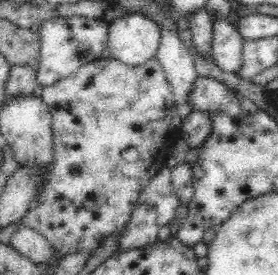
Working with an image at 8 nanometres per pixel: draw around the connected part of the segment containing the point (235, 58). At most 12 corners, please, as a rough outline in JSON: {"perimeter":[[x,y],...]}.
{"perimeter":[[226,18],[212,19],[211,60],[241,66],[244,39]]}

